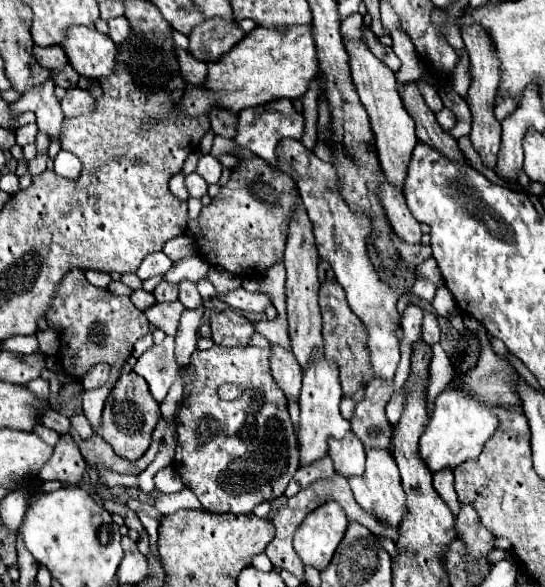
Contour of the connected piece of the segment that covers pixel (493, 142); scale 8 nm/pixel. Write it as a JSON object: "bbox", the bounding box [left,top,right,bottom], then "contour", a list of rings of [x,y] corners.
{"bbox":[462,25,500,169],"contour":[[[472,25],[472,27],[464,27],[462,29],[462,39],[466,43],[466,51],[470,55],[470,75],[472,75],[472,83],[470,83],[470,89],[468,89],[468,95],[466,95],[466,101],[468,101],[468,107],[472,111],[472,131],[470,131],[470,141],[472,141],[472,147],[478,151],[478,155],[482,157],[482,163],[490,169],[496,167],[496,155],[498,155],[498,149],[500,149],[500,123],[496,121],[494,117],[494,97],[496,97],[496,87],[500,83],[500,61],[494,53],[494,45],[490,41],[490,37],[478,27],[478,25]]]}

